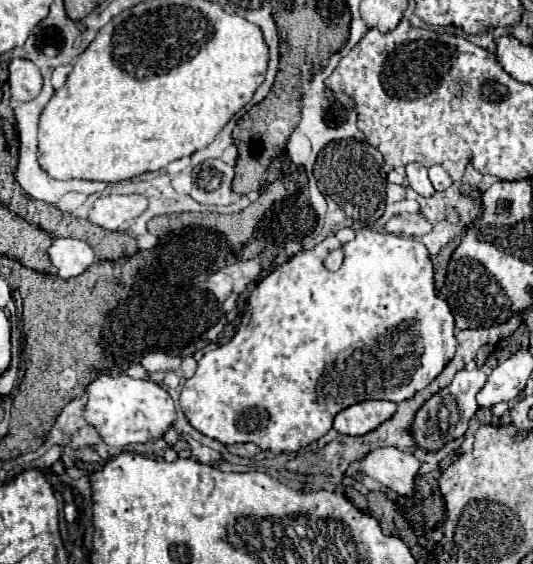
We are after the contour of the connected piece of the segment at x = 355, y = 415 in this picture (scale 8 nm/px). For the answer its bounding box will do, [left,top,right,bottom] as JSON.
[333,401,397,435]

